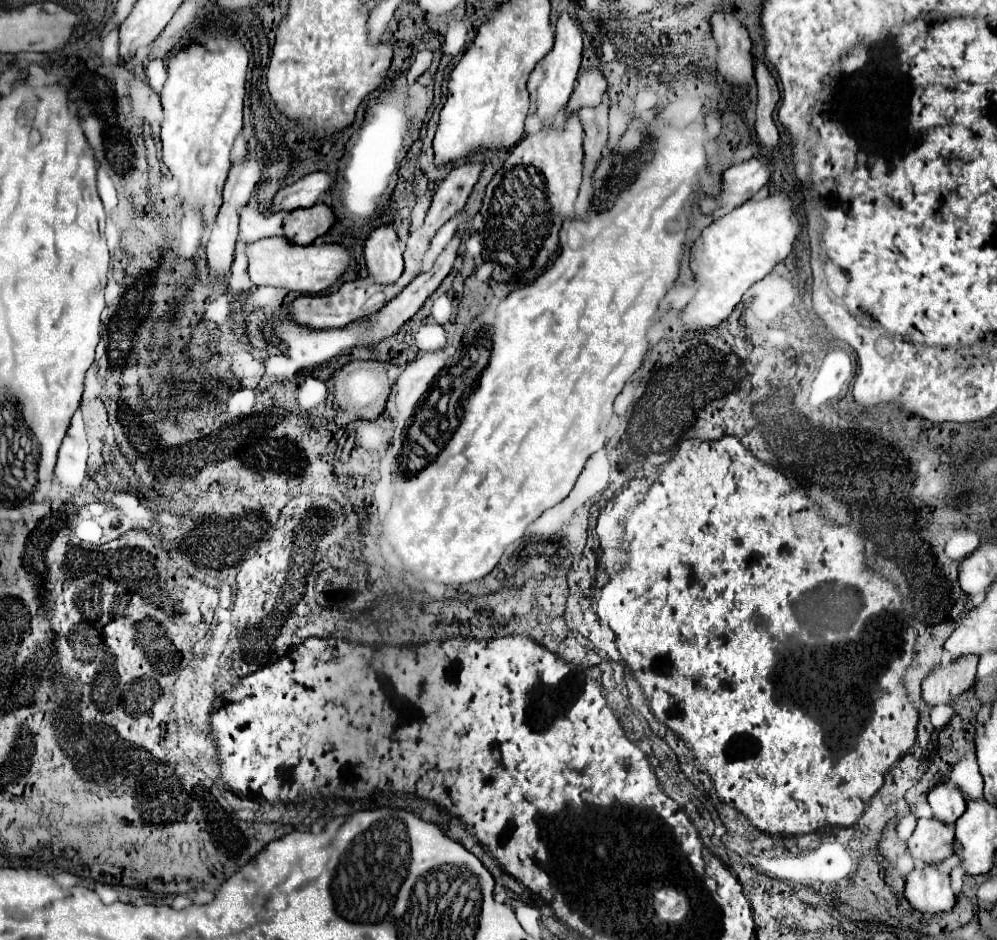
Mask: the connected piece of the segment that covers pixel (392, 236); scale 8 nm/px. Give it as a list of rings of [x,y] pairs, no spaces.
[[[391,224],[377,226],[365,240],[365,260],[369,276],[381,284],[391,284],[403,274],[403,250]]]

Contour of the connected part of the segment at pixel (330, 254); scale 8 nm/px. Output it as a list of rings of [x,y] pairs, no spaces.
[[[285,236],[263,238],[247,246],[249,258],[249,276],[253,284],[279,286],[287,290],[295,290],[301,294],[319,294],[333,284],[351,268],[353,258],[351,252],[343,244],[309,244],[299,246]]]

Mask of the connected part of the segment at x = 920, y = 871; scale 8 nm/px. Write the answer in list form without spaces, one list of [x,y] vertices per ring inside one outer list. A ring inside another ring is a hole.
[[[915,864],[907,876],[905,898],[919,912],[937,914],[955,906],[955,892],[951,888],[951,876],[943,874],[941,864]]]

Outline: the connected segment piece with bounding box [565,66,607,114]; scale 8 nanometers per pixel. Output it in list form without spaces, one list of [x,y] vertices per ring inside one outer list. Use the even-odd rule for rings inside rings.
[[[595,66],[585,68],[579,78],[577,78],[577,86],[573,90],[573,96],[565,108],[565,112],[577,112],[583,106],[595,106],[601,102],[601,94],[607,90],[607,80],[603,76],[603,72]]]

